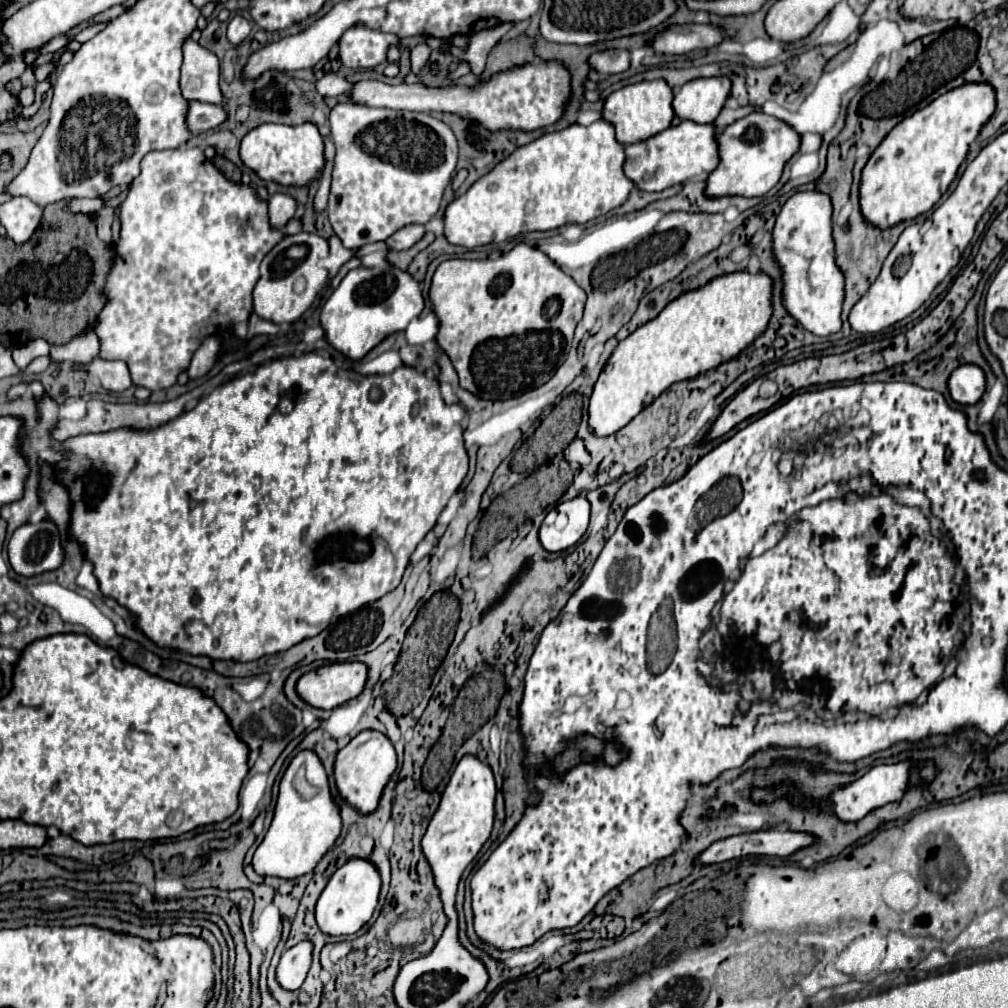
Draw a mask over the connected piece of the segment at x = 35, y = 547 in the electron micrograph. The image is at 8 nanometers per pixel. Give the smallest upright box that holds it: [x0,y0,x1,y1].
[7,520,65,576]

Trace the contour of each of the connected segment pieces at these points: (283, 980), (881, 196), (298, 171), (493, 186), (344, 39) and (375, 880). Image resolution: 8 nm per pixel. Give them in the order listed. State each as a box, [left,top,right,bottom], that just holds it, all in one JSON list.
[[277,942,313,990],[859,84,995,230],[241,122,325,186],[445,120,635,248],[339,26,399,68],[315,858,381,936]]

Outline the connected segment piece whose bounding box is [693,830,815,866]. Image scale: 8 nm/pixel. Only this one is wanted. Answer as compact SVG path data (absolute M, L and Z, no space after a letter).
M759 830L749 834L737 834L713 842L701 854L695 856L695 866L721 864L733 858L743 858L751 854L767 856L791 856L795 850L813 844L815 838L803 832L791 830Z

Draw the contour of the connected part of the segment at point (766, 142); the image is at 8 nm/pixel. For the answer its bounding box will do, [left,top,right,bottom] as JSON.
[707,112,801,198]

